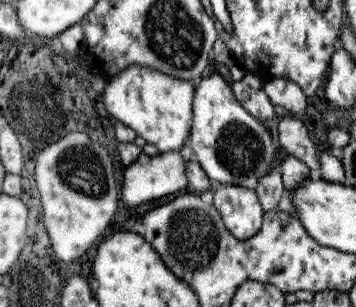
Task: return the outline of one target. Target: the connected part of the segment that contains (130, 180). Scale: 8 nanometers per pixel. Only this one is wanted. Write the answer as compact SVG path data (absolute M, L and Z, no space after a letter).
M141 151L131 164L125 166L123 171L120 199L124 201L124 205L136 207L140 203L150 202L176 191L188 190L188 181L185 176L186 159L187 156L180 151L159 152L153 156Z

